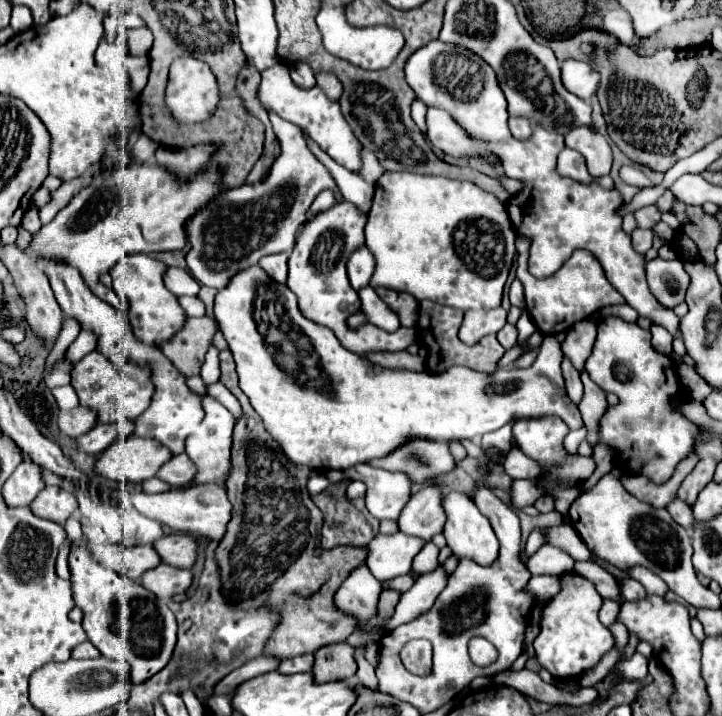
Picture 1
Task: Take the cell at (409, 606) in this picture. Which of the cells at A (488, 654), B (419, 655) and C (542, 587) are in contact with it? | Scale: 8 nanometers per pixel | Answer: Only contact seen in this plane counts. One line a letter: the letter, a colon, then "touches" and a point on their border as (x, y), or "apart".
A: apart
B: apart
C: apart

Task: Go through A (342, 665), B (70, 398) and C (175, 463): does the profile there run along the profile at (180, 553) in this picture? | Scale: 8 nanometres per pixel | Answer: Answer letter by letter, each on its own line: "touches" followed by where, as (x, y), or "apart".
A: apart
B: apart
C: apart

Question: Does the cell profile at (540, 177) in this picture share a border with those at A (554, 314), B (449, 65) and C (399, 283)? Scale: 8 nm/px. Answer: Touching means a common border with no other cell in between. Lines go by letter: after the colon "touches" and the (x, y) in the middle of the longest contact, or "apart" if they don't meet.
A: touches (565, 261)
B: touches (465, 130)
C: touches (510, 219)

